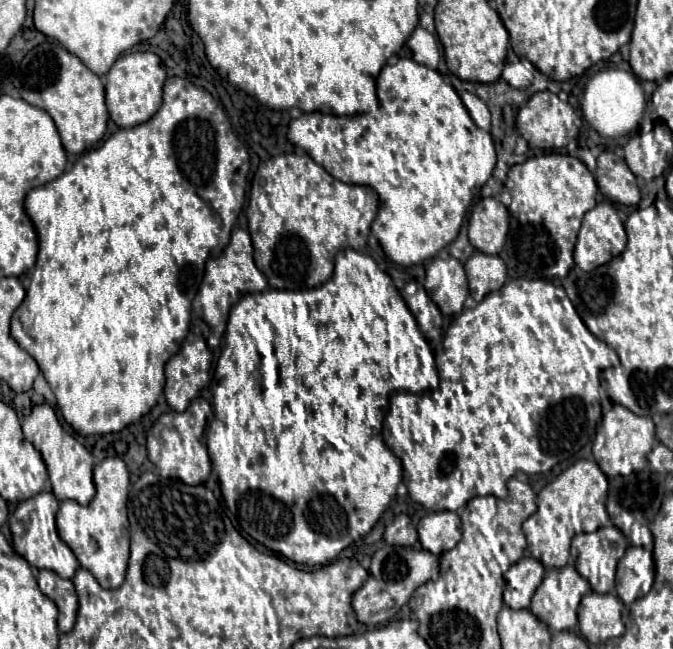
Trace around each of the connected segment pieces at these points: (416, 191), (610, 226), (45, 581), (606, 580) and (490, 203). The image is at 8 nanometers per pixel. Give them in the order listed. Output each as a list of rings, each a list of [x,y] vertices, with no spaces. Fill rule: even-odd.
[[[403,58],[399,60],[397,64],[387,64],[379,78],[376,80],[376,90],[379,100],[378,110],[375,112],[370,112],[370,114],[359,114],[359,116],[331,116],[331,114],[321,114],[321,112],[311,112],[311,114],[301,114],[299,118],[291,120],[289,124],[289,132],[287,132],[287,138],[289,142],[293,142],[295,146],[301,146],[317,164],[321,164],[333,178],[341,180],[341,182],[351,182],[351,184],[361,184],[361,186],[371,186],[379,197],[379,201],[382,201],[379,205],[379,211],[377,217],[371,225],[371,233],[377,240],[379,244],[383,246],[385,254],[401,264],[401,266],[415,266],[415,264],[421,264],[429,258],[433,258],[441,248],[445,248],[447,244],[451,244],[457,234],[459,234],[459,228],[465,220],[465,214],[473,202],[473,198],[477,196],[477,192],[483,188],[483,184],[489,180],[493,168],[495,168],[495,146],[493,146],[493,140],[491,140],[491,134],[481,130],[471,118],[469,118],[469,112],[465,110],[459,94],[455,92],[453,86],[445,84],[441,74],[437,70],[431,70],[427,66],[421,66],[409,58]]]
[[[607,200],[599,202],[583,218],[575,246],[575,264],[585,272],[595,270],[621,254],[625,244],[625,228],[615,206]]]
[[[41,570],[39,572],[39,590],[57,604],[57,608],[59,608],[59,620],[57,620],[59,630],[71,632],[75,626],[77,608],[79,608],[73,582],[57,578],[57,574],[53,574],[51,570]]]
[[[605,526],[591,534],[577,534],[571,542],[575,568],[597,594],[613,592],[615,568],[625,550],[627,540],[615,526]]]
[[[481,198],[469,214],[469,242],[483,254],[499,254],[509,230],[509,210],[497,198]]]

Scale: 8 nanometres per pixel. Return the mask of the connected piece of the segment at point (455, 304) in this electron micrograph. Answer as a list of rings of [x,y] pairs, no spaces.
[[[451,256],[431,260],[427,264],[425,290],[445,316],[461,314],[463,302],[469,294],[467,276],[461,262]]]

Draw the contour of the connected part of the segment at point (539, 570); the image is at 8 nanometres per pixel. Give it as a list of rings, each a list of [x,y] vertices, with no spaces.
[[[525,556],[517,564],[513,564],[503,574],[505,576],[505,590],[503,590],[505,606],[513,610],[529,608],[531,598],[543,580],[543,574],[545,574],[545,568],[531,556]]]

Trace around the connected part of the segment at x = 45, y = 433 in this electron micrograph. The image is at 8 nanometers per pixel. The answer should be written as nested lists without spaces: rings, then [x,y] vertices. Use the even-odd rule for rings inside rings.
[[[39,404],[33,408],[33,412],[23,420],[23,434],[25,438],[41,452],[43,462],[49,470],[51,488],[57,500],[75,500],[81,506],[87,506],[93,500],[95,486],[93,486],[93,456],[85,450],[81,442],[77,442],[71,434],[67,434],[57,416],[55,410],[49,404]]]

